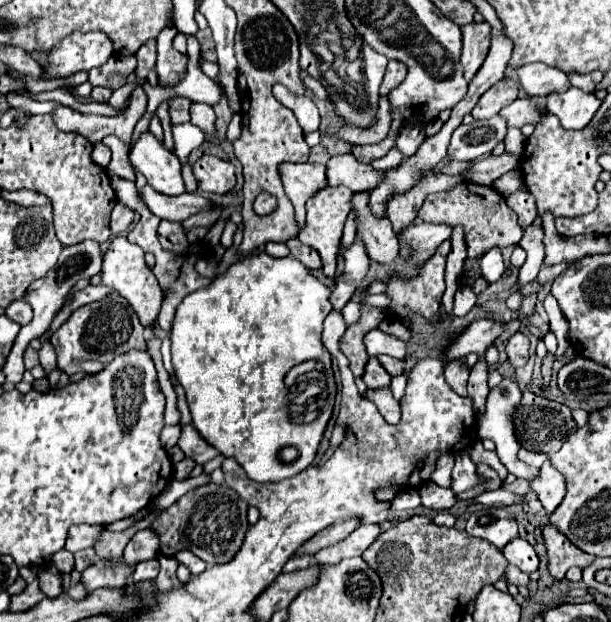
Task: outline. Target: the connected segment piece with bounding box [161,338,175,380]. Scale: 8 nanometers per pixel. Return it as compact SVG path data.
M163 338L163 340L161 340L161 354L165 369L169 372L170 379L172 380L175 373L171 362L171 343L167 338Z

